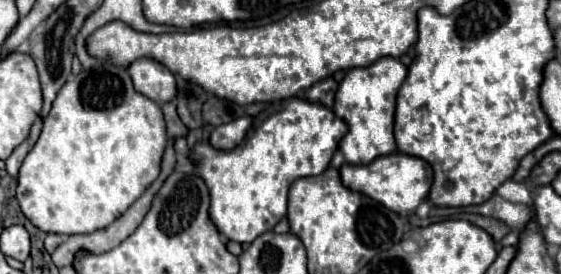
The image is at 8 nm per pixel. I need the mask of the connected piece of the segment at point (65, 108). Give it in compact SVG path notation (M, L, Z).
M97 64L69 78L59 90L41 136L19 170L17 200L23 214L43 232L91 234L117 220L161 172L161 158L167 146L167 130L161 106L139 94L125 68Z

